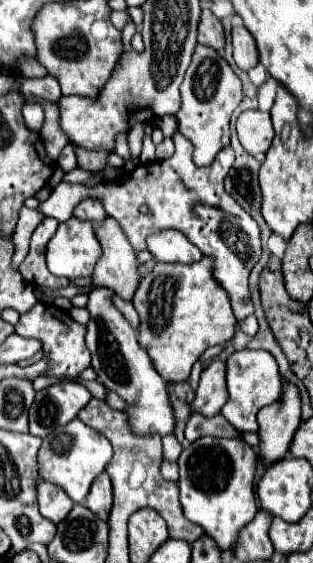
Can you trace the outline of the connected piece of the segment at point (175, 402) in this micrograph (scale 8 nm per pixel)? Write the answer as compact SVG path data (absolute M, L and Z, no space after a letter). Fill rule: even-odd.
M168 382L168 393L170 394L170 404L174 410L174 417L176 417L176 428L174 435L181 443L184 439L184 429L186 421L191 414L190 407L181 403L174 394L174 384Z

